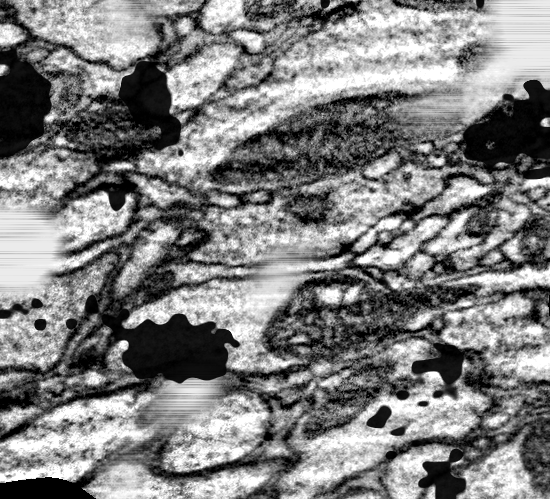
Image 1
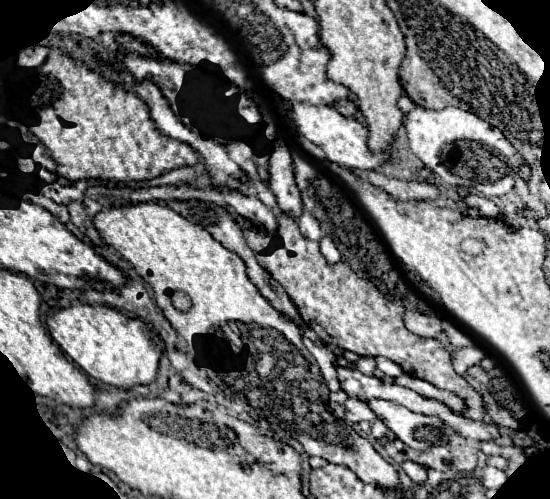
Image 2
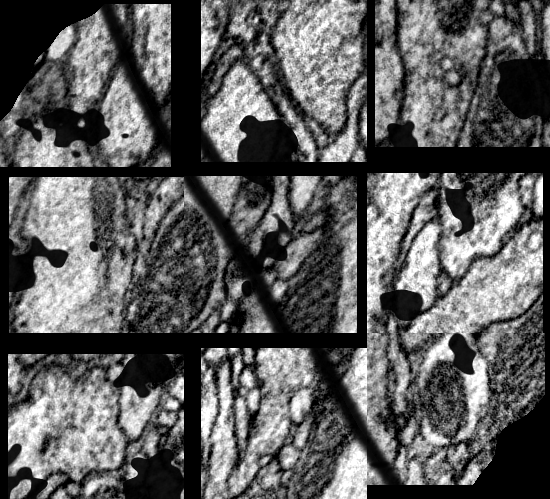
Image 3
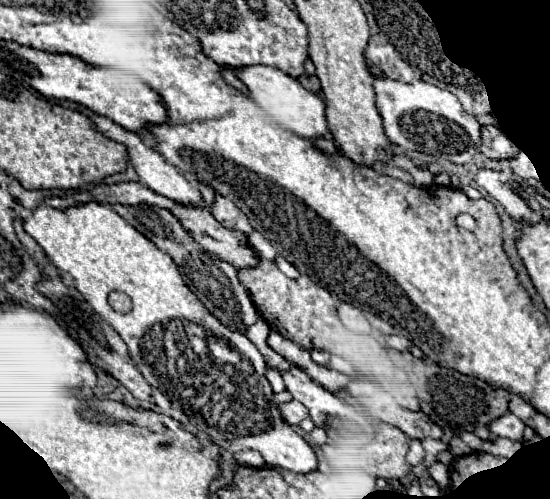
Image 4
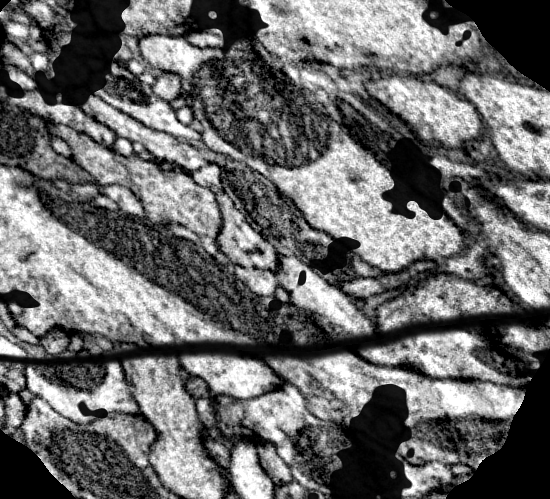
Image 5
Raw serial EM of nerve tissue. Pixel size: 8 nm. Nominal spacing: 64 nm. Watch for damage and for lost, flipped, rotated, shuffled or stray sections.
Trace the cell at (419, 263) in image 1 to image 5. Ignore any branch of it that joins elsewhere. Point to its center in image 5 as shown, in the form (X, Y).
(167, 87)

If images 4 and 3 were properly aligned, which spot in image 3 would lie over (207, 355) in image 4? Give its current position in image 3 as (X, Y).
(184, 273)

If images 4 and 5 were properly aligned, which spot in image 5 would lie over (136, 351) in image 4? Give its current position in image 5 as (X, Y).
(329, 127)

